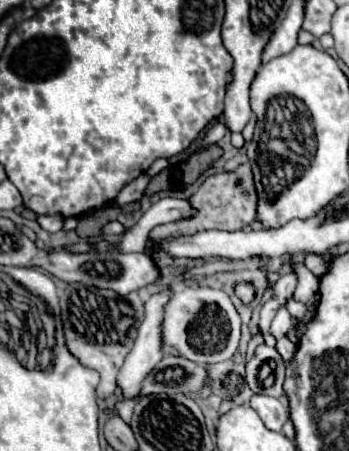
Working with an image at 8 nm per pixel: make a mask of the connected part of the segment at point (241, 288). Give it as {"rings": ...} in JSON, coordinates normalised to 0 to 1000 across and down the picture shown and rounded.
{"rings":[[[676,627],[670,632],[670,645],[676,645],[676,654],[682,654],[682,663],[699,672],[699,676],[716,676],[722,667],[728,667],[728,659],[734,659],[734,641],[728,641],[728,632],[722,627]]]}

